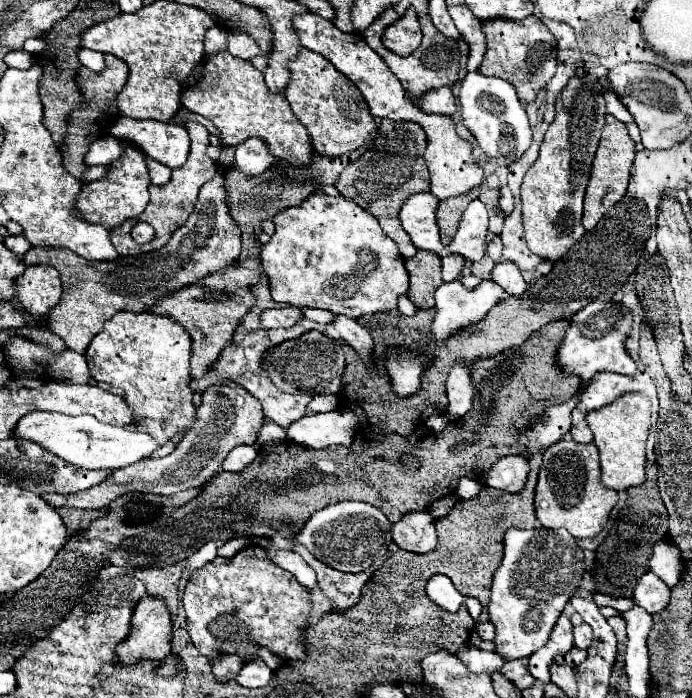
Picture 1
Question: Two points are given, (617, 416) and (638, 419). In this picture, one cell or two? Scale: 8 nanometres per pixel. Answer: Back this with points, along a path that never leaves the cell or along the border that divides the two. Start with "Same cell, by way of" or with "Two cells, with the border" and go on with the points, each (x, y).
Same cell, by way of (627, 424)

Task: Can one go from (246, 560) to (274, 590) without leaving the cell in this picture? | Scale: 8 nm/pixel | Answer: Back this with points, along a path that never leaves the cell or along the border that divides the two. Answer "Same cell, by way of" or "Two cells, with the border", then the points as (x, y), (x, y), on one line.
Same cell, by way of (271, 581)

